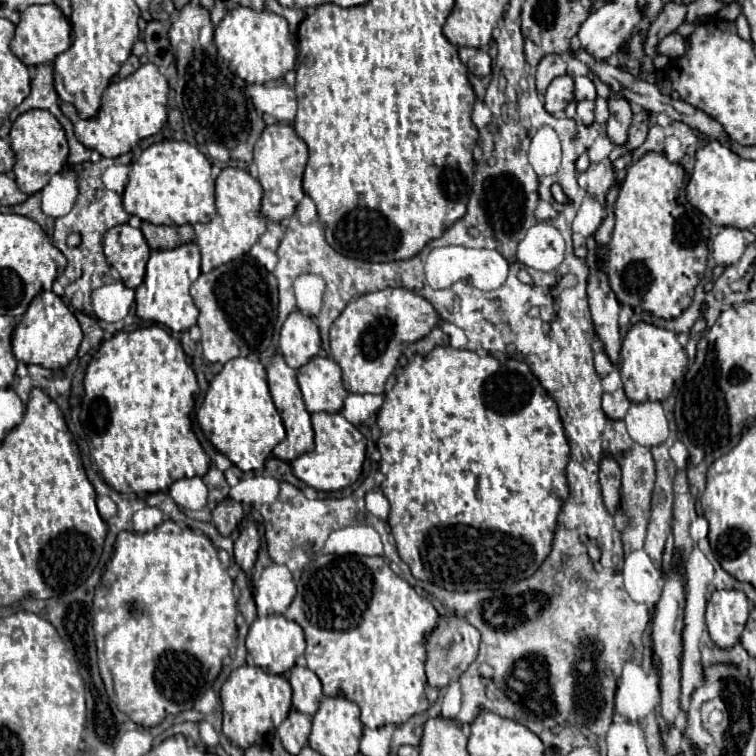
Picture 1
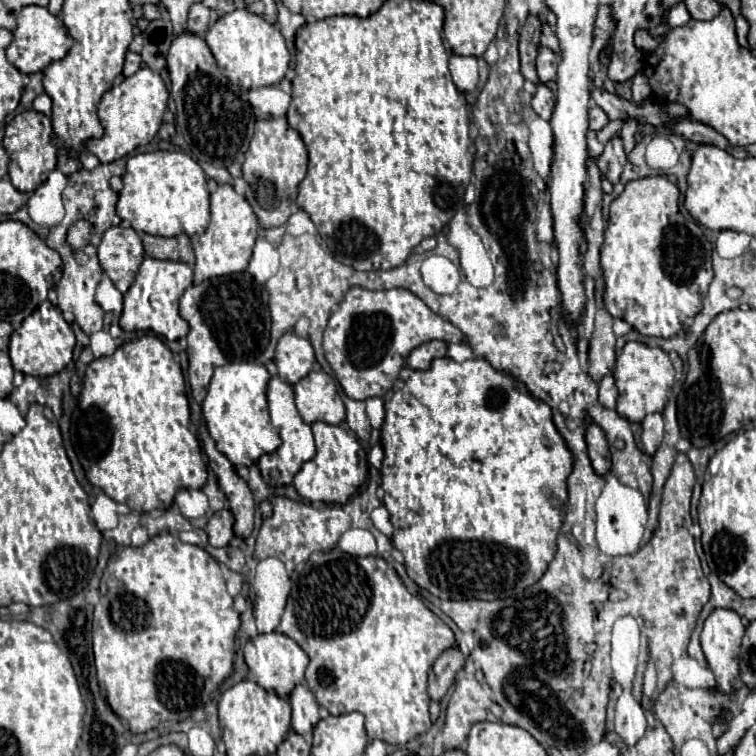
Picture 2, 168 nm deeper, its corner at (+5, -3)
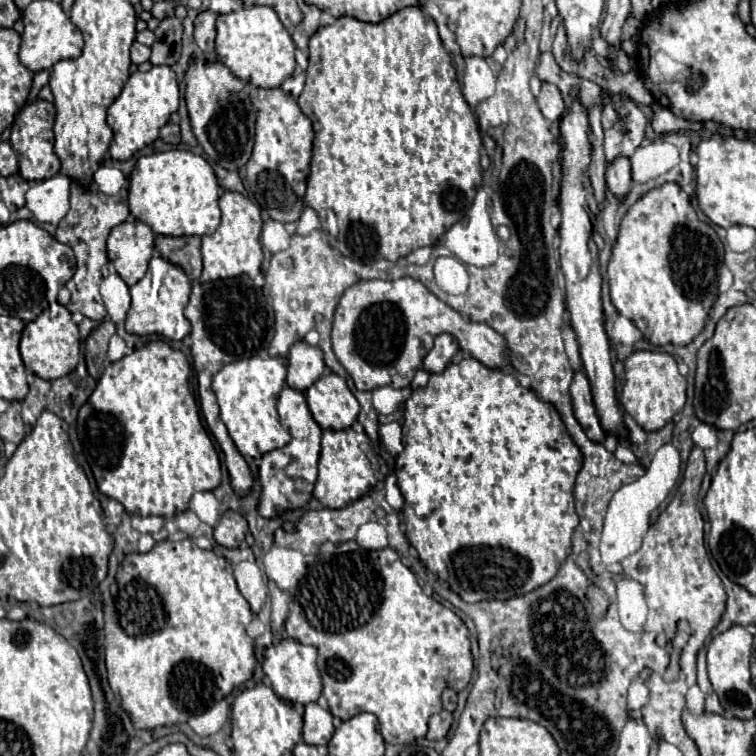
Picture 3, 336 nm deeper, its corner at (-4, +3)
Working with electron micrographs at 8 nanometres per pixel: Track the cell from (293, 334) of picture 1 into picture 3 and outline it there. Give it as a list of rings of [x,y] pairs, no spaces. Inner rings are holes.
[[[302,340],[290,348],[288,362],[286,384],[300,392],[306,392],[326,370],[322,350],[316,346],[308,346]]]

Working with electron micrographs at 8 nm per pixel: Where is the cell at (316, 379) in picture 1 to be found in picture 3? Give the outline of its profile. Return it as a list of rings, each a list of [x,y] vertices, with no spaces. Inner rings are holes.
[[[330,374],[322,376],[306,390],[308,408],[322,430],[350,428],[360,412],[360,404],[350,392],[344,378]]]

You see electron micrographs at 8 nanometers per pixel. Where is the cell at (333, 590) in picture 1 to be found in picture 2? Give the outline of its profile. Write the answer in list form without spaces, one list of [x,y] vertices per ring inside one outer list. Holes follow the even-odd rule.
[[[321,552],[299,564],[291,574],[293,586],[287,598],[287,608],[281,616],[279,632],[293,638],[309,656],[305,682],[315,690],[315,698],[329,714],[361,712],[369,738],[379,738],[389,744],[407,744],[415,736],[431,728],[427,674],[437,656],[455,644],[455,636],[419,598],[411,596],[399,582],[397,572],[379,556],[357,558],[349,554]]]

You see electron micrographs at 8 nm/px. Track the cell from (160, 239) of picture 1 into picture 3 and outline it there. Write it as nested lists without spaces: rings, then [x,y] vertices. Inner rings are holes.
[[[158,236],[156,250],[160,256],[176,266],[180,266],[186,276],[194,282],[202,272],[202,256],[200,256],[200,238],[198,236]]]

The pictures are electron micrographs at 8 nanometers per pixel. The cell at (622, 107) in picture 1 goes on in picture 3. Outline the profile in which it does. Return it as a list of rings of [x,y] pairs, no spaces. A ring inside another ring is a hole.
[[[618,158],[614,164],[608,166],[606,174],[606,186],[616,196],[616,200],[622,200],[630,192],[630,162],[628,158]]]

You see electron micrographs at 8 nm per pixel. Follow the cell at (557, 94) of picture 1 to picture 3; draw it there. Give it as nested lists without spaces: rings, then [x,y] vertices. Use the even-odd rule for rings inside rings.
[[[544,82],[536,100],[538,100],[538,106],[546,120],[556,122],[560,118],[560,114],[564,114],[564,100],[562,100],[560,90],[554,84]]]

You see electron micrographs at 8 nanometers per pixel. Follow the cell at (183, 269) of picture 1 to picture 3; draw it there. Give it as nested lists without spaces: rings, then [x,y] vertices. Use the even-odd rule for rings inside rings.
[[[160,254],[152,256],[148,264],[148,272],[140,282],[136,282],[130,288],[130,296],[132,296],[132,304],[126,316],[126,332],[138,336],[160,334],[168,340],[182,340],[184,336],[190,334],[192,326],[184,316],[184,308],[190,296],[190,280],[182,268],[160,258]]]

